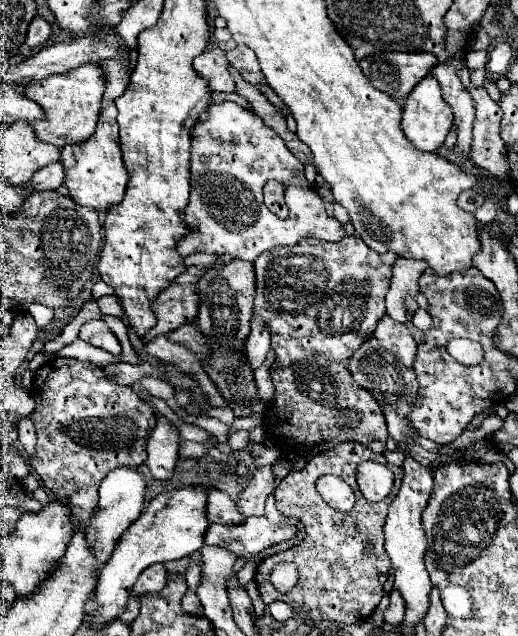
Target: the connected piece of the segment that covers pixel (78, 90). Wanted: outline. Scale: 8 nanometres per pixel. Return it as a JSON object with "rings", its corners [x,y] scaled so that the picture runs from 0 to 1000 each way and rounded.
{"rings":[[[156,101],[153,107],[133,110],[125,116],[102,116],[95,123],[56,129],[48,135],[48,151],[68,157],[87,176],[83,189],[60,192],[60,201],[71,220],[95,223],[110,233],[168,220],[183,208],[183,198],[187,198],[199,142],[203,142],[199,110],[187,107],[183,101]]]}

